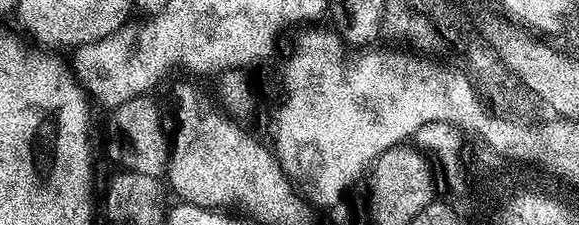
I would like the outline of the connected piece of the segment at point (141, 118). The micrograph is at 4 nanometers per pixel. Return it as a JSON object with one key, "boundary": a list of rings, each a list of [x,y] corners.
{"boundary":[[[151,94],[139,95],[122,105],[111,108],[108,119],[108,155],[117,163],[117,168],[146,173],[146,177],[160,179],[167,172],[170,154],[169,134],[163,131],[162,119],[159,117],[156,99]]]}

